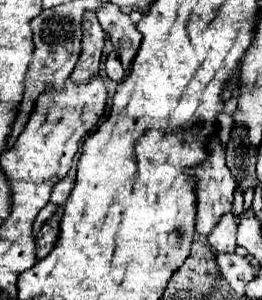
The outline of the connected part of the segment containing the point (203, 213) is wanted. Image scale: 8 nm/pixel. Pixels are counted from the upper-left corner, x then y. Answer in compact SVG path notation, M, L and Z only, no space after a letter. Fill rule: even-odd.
M217 137L209 143L209 157L191 171L197 177L197 231L209 235L219 219L231 211L235 179L225 165L225 151Z

